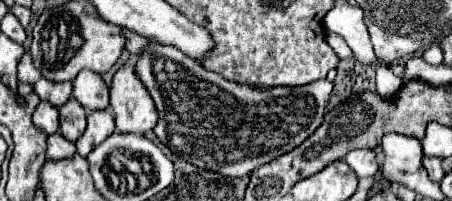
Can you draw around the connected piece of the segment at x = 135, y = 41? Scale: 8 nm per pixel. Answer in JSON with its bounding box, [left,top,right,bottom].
[122,28,146,52]

